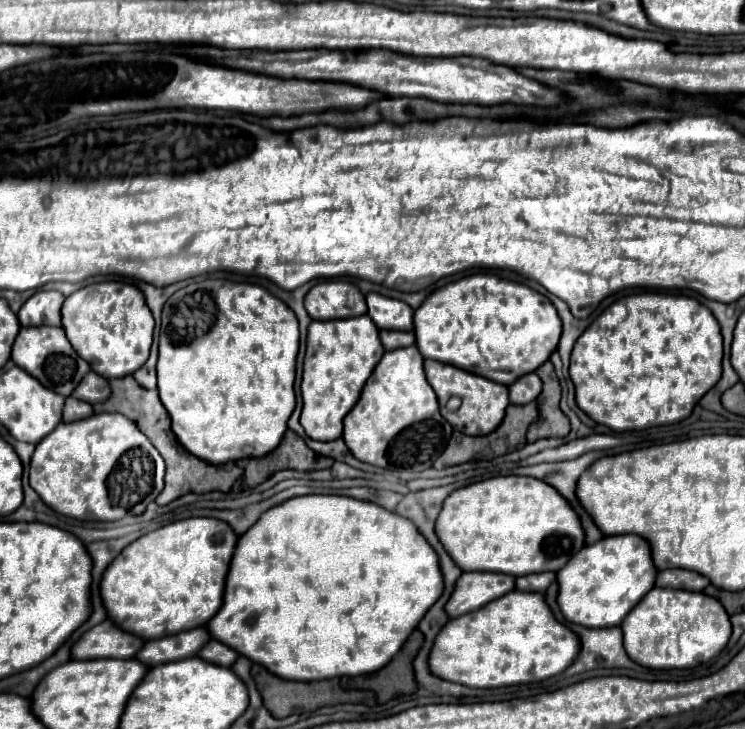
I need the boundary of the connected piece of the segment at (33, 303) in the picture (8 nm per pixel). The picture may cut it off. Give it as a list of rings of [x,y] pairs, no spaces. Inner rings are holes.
[[[56,290],[36,292],[18,310],[20,326],[60,326],[60,308],[64,296]]]

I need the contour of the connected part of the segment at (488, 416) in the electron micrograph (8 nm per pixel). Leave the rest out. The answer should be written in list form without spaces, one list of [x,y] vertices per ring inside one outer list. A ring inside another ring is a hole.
[[[426,360],[424,362],[424,370],[426,370],[426,378],[430,382],[430,386],[434,388],[436,396],[438,396],[438,404],[440,404],[440,414],[452,424],[452,428],[456,428],[458,432],[492,432],[496,430],[496,426],[502,422],[504,418],[504,410],[508,406],[508,388],[502,384],[496,384],[488,378],[476,376],[472,372],[460,370],[456,366],[450,364],[442,364],[436,360]],[[450,396],[458,396],[462,400],[462,406],[456,412],[448,412],[444,408],[446,400]]]

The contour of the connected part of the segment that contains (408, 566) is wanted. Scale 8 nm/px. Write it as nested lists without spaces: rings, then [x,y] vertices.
[[[298,496],[264,512],[260,520],[246,534],[240,536],[226,578],[224,604],[218,610],[218,614],[206,624],[206,628],[210,628],[208,632],[212,634],[212,638],[226,642],[238,654],[266,666],[272,674],[286,680],[312,682],[312,680],[326,680],[336,676],[362,676],[362,674],[378,672],[398,654],[398,650],[404,646],[404,642],[418,626],[418,622],[424,618],[430,606],[440,598],[442,590],[444,590],[444,578],[438,564],[438,556],[434,548],[426,542],[426,538],[422,538],[422,534],[416,530],[414,522],[410,522],[408,518],[390,512],[374,502],[356,500],[348,496]]]

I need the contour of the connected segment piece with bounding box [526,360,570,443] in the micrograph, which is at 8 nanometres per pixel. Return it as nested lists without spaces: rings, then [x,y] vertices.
[[[544,362],[536,374],[544,382],[544,390],[536,400],[539,416],[530,425],[527,434],[527,443],[533,443],[544,438],[564,438],[570,432],[570,422],[560,410],[561,386],[554,374],[552,362]]]

